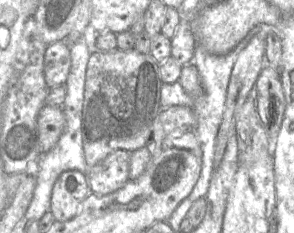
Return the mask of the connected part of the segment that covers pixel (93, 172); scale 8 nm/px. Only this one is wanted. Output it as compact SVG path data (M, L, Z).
M116 150L88 168L90 191L105 196L122 188L129 181L130 155L128 151Z

